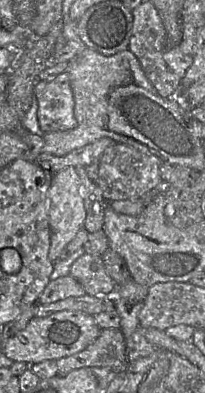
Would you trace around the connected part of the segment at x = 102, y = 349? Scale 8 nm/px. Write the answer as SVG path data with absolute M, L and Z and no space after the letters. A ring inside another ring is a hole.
M120 328L101 329L99 336L88 347L76 354L60 358L56 360L56 363L58 368L57 375L61 377L72 370L84 367L102 367L110 369L112 374L122 374L126 371L129 364L125 337Z

